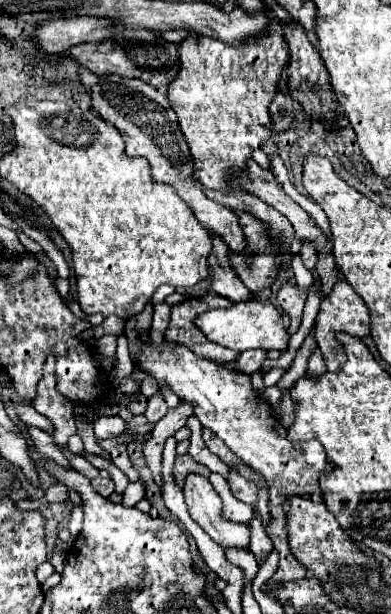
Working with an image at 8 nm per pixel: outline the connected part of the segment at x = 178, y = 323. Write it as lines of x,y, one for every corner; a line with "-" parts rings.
209,291
201,297
185,299
177,305
173,305
171,323
165,331
167,339
171,339
175,343
183,343
185,347
191,347
191,351
195,351
195,355
207,355
209,359
215,359
217,363
235,361
239,357
237,351
231,351
231,349
225,349
225,347
219,347
219,345
211,343
193,325
197,315
201,315
209,309
219,309
219,307
229,307
229,305
231,305
229,299
225,299
221,295
215,295
213,291

